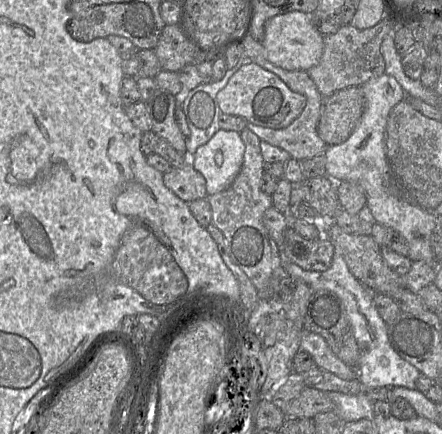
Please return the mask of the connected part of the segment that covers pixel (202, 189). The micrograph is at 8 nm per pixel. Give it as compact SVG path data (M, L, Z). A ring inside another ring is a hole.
M190 162L182 167L171 168L163 174L163 182L176 196L190 203L196 199L206 198L206 180Z

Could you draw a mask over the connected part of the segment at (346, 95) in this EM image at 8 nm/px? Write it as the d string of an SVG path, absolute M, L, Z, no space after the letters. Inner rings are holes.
M351 86L323 97L317 133L327 146L346 141L361 121L365 97L361 86Z

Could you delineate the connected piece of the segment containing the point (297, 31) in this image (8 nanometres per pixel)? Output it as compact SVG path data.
M291 11L276 15L265 23L261 43L265 57L272 64L289 71L307 71L317 65L322 57L324 36L313 25L311 15Z

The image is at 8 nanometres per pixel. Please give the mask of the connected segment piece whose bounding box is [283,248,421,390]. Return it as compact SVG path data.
M335 248L331 266L326 271L308 271L283 258L283 268L295 280L302 280L313 291L328 290L336 294L342 302L353 335L359 349L357 377L364 390L380 387L404 387L416 389L416 379L421 375L417 368L402 359L392 348L387 324L378 314L373 301L373 293L357 280L349 271L340 248Z

